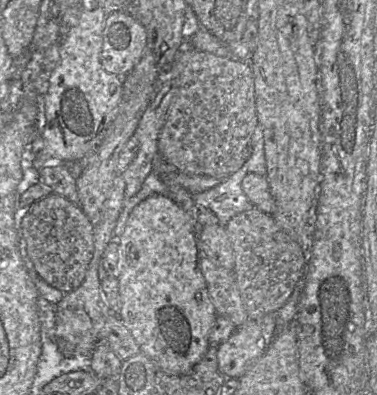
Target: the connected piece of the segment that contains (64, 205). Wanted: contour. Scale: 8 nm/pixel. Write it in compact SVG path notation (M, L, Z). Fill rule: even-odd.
M51 194L29 208L21 222L22 237L27 242L28 255L44 281L64 293L72 292L82 284L94 252L93 227L80 205L61 195Z

